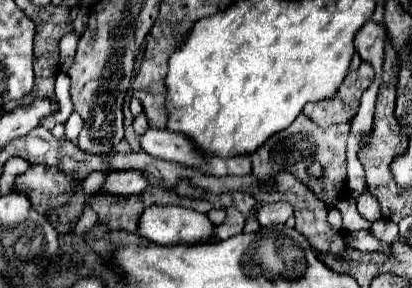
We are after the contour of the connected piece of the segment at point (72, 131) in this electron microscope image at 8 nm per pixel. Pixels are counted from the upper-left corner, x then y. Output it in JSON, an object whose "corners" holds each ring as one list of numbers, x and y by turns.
{"corners":[[72,113,72,115,68,117,68,121,64,123,64,137,66,137,68,141,76,143,80,129,82,129,82,119,78,117,78,113]]}

